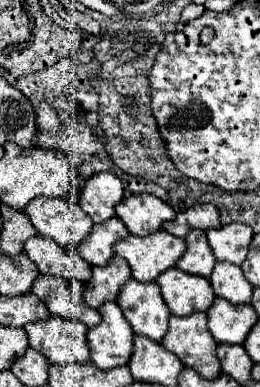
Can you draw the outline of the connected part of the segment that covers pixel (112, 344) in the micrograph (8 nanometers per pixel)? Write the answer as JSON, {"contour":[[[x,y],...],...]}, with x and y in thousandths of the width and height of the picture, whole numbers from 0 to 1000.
{"contour":[[[454,783],[385,793],[392,835],[338,855],[338,891],[354,938],[385,953],[438,953],[492,938],[508,922],[515,855],[469,814]]]}

